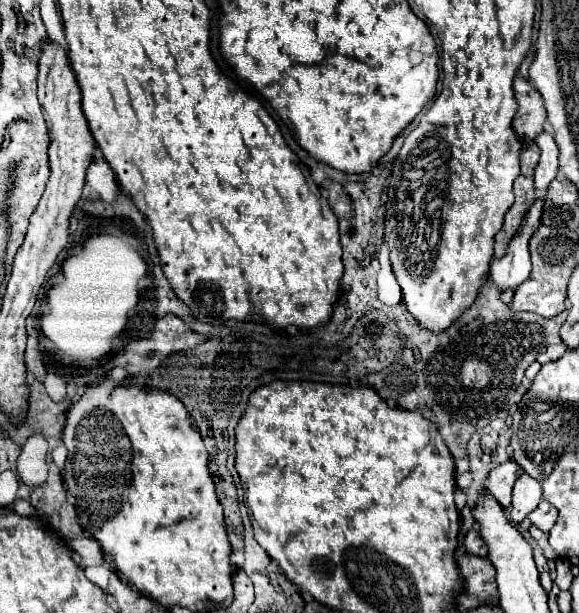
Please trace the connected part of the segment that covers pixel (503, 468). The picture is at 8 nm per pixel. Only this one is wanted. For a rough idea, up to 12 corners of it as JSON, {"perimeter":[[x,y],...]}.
{"perimeter":[[513,460],[495,466],[487,490],[505,510],[521,466]]}

